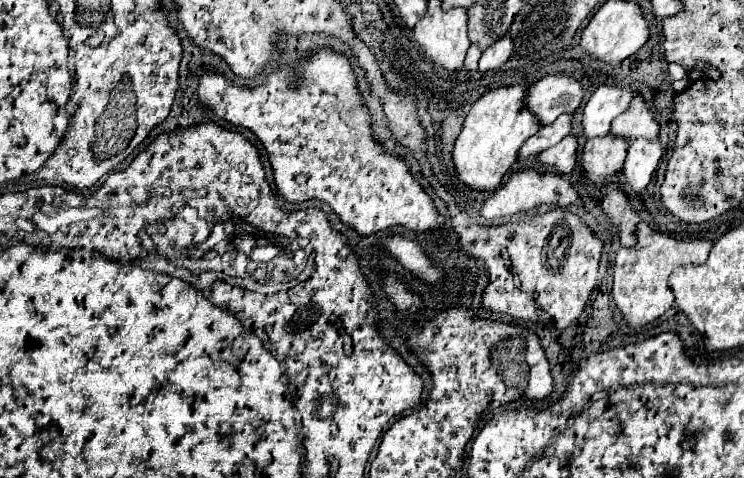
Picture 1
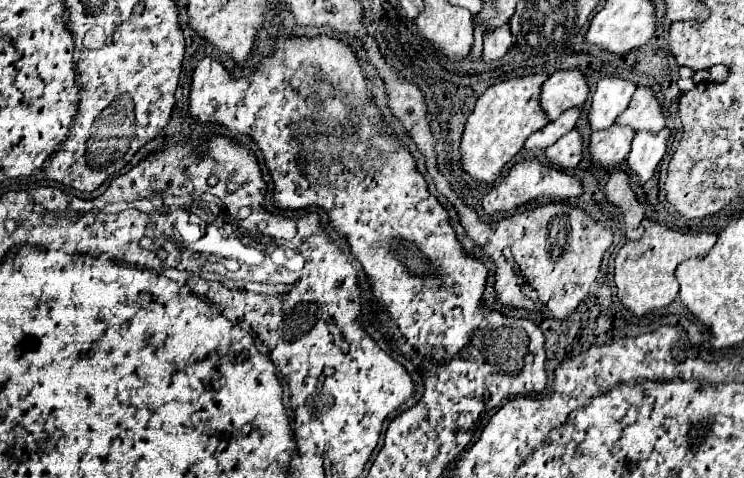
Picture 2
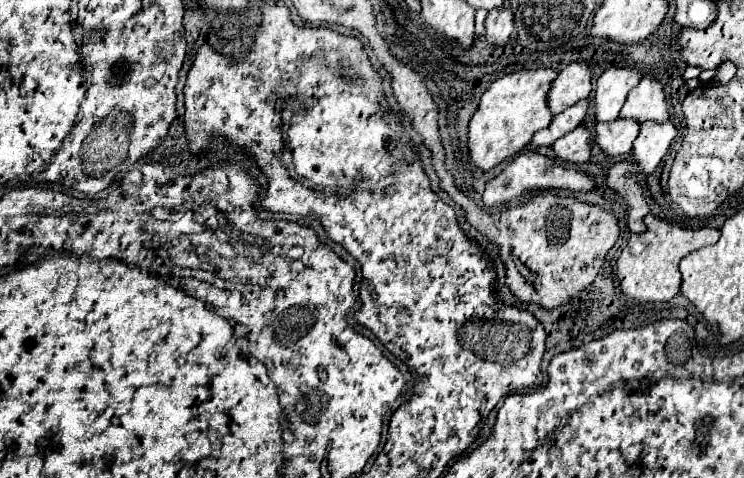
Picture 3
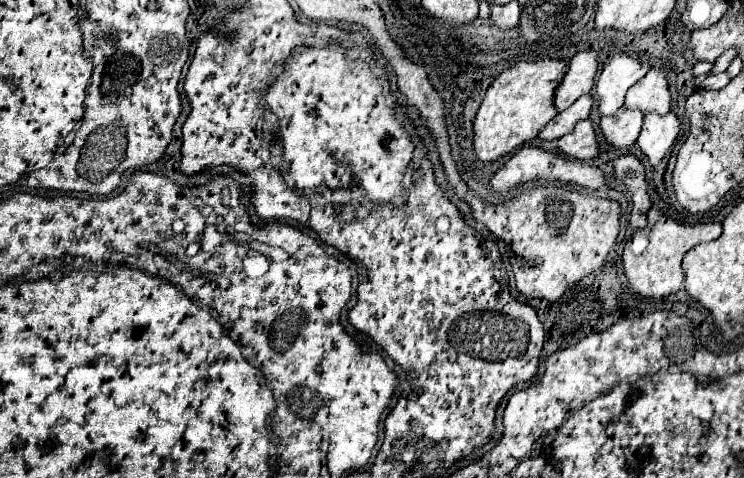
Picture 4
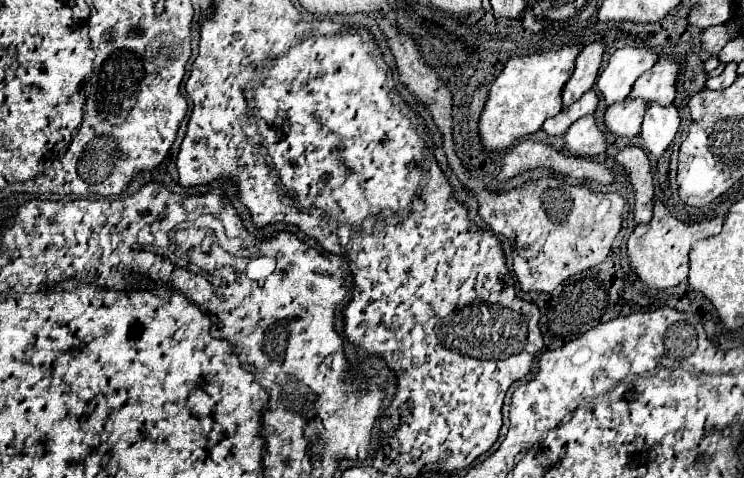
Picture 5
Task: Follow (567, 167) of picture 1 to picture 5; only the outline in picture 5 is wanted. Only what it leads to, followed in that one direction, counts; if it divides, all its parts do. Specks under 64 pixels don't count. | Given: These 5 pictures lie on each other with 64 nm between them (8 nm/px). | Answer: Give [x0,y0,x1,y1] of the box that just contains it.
[564,114,606,156]

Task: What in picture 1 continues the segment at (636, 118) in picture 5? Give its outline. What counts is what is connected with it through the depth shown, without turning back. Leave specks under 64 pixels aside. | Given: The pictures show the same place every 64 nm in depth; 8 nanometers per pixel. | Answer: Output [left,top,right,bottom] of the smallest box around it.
[580,134,628,186]

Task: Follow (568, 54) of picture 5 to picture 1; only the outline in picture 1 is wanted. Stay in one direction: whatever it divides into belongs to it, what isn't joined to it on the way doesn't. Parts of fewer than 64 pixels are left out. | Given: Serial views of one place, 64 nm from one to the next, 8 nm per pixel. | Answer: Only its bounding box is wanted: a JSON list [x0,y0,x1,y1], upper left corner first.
[452,84,540,192]

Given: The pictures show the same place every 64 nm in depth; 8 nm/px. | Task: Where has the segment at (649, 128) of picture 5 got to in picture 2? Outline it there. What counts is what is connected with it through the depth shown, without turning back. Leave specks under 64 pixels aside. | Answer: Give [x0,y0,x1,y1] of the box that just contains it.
[626,128,670,184]

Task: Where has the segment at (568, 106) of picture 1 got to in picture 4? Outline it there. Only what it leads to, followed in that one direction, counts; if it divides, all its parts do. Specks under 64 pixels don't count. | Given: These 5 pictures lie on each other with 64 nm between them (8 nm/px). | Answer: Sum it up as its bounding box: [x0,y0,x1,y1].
[554,50,598,112]

